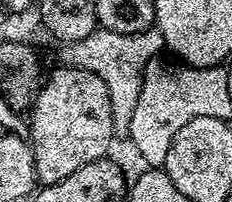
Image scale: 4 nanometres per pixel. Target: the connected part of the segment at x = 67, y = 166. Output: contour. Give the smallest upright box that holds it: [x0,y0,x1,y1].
[28,65,116,186]

